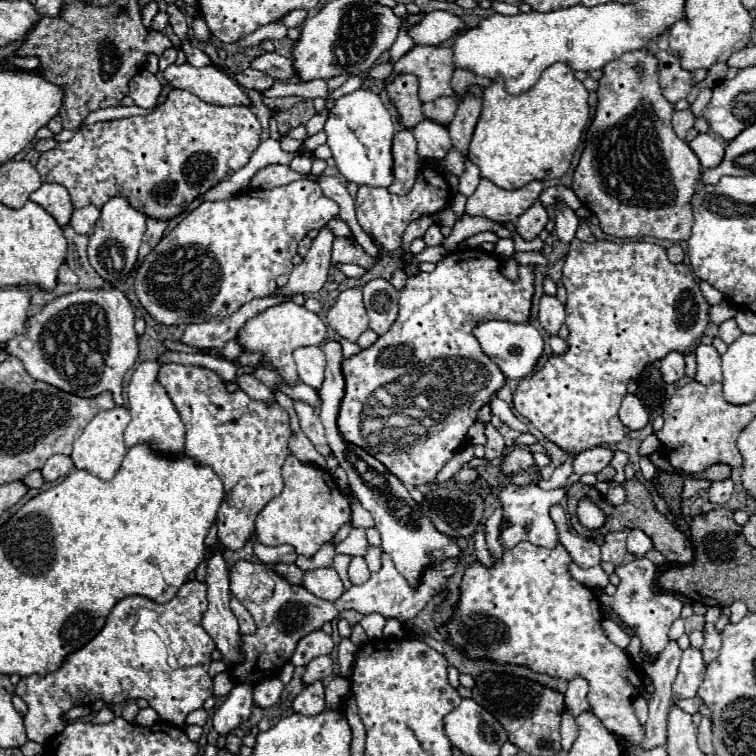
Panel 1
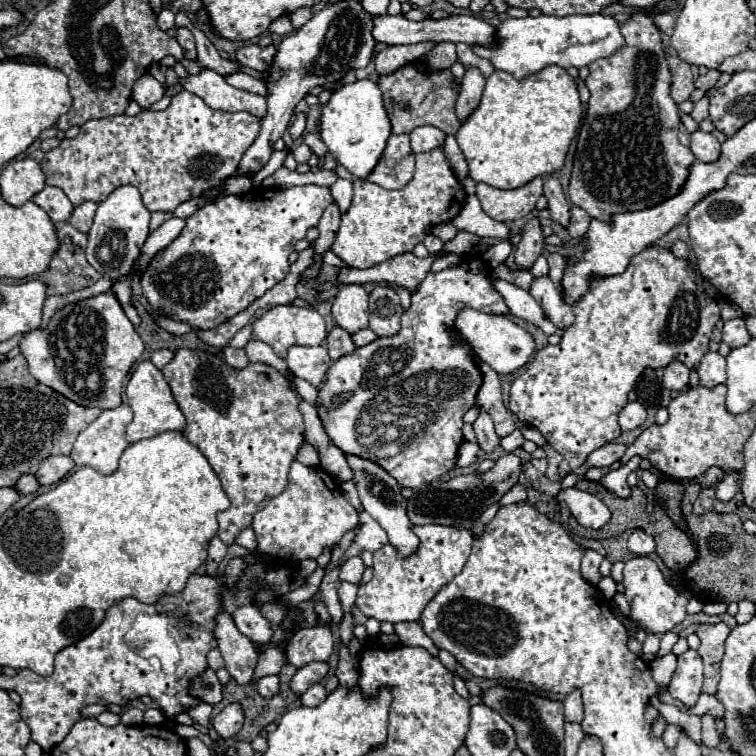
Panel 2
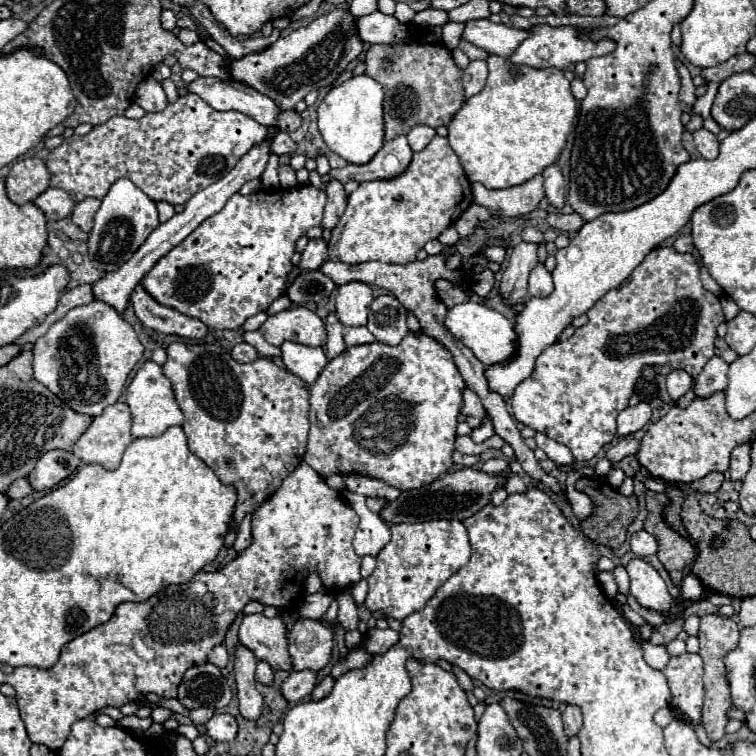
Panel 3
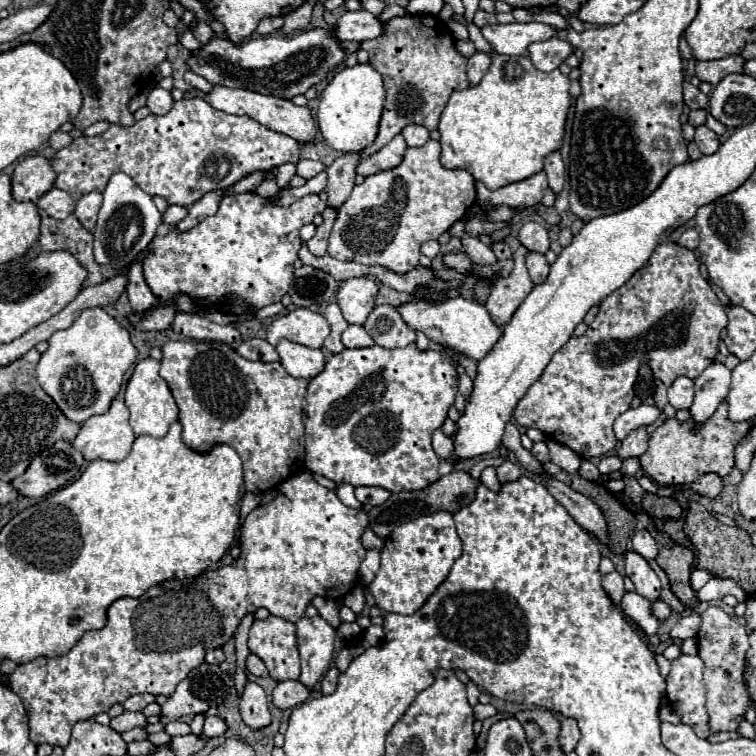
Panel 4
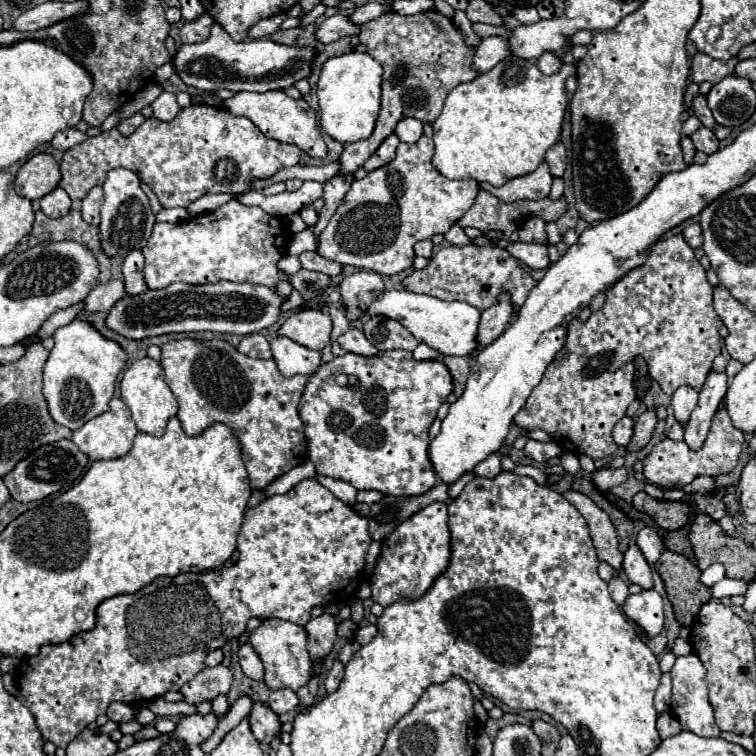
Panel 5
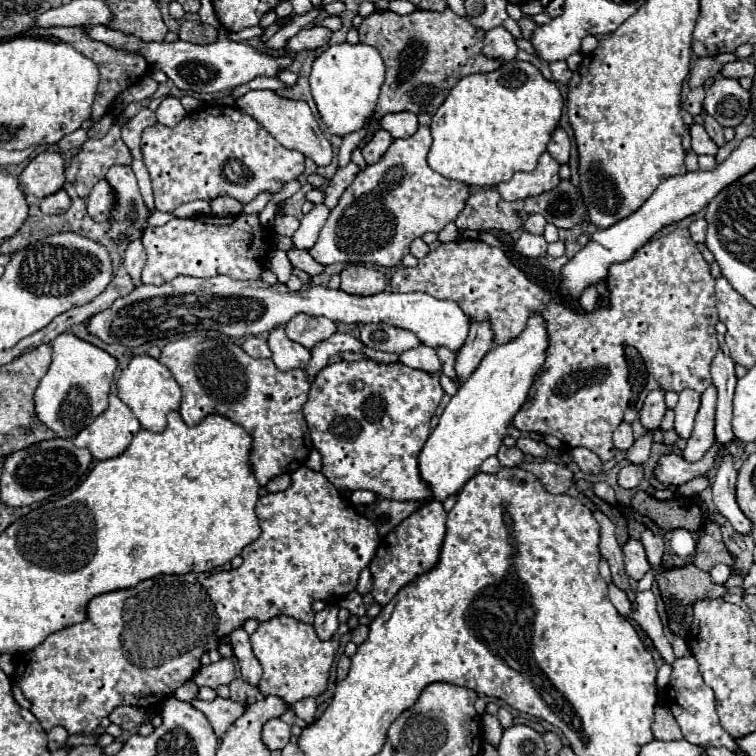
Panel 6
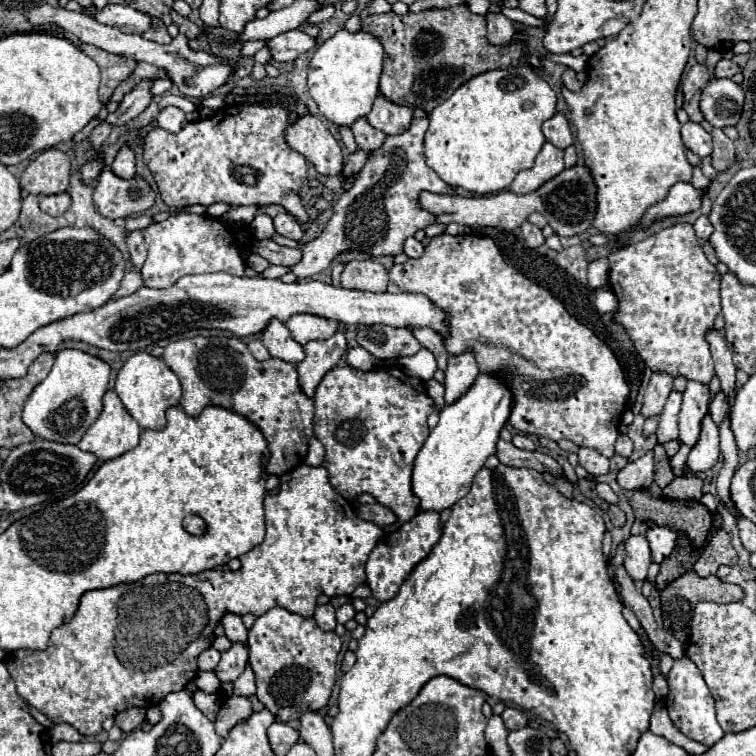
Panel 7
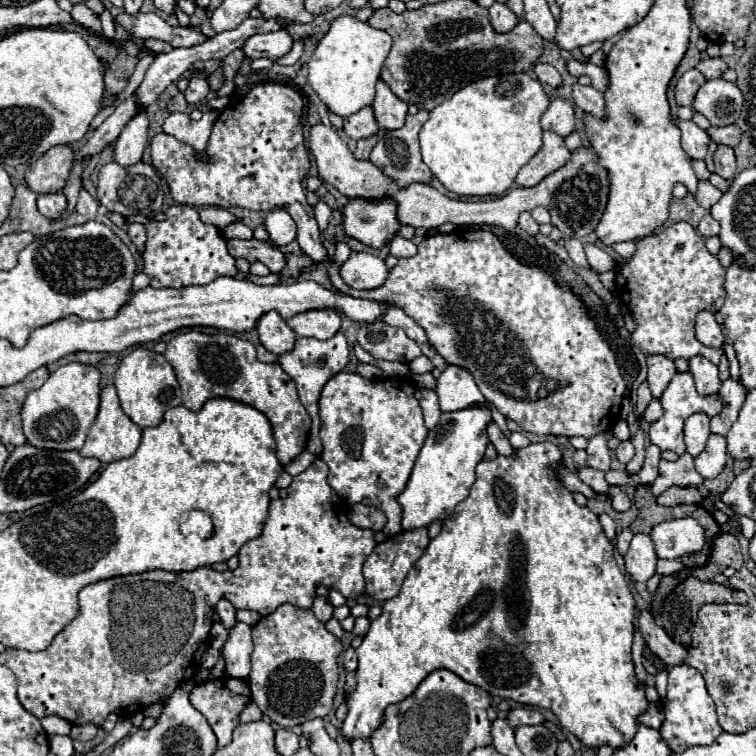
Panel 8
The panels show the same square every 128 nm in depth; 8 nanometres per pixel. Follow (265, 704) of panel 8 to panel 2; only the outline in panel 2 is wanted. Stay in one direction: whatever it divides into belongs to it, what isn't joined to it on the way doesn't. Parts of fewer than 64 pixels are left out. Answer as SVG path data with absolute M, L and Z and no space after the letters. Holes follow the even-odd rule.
M252 604L238 606L238 610L234 612L234 622L236 622L236 628L252 642L266 644L272 638L270 622Z

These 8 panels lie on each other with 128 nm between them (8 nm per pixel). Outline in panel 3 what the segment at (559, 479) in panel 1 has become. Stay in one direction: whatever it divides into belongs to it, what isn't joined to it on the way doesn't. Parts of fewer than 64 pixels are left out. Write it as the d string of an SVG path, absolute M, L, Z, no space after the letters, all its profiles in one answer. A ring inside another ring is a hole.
M654 248L622 282L622 286L608 290L586 312L586 316L588 322L568 340L548 346L536 358L532 376L522 380L510 398L516 420L568 446L574 454L574 462L594 458L604 444L610 444L616 438L616 416L628 406L642 366L650 364L658 374L666 376L674 370L676 352L676 368L682 368L696 378L704 364L714 356L716 328L724 322L720 300L702 288L700 265L696 258L692 254L678 254L674 248Z

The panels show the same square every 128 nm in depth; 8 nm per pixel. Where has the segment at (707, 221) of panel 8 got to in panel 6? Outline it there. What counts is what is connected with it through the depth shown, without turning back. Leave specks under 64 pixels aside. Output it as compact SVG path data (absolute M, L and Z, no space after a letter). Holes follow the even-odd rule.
M698 218L690 224L690 236L692 240L698 244L698 242L704 242L704 236L706 236L706 220L704 218Z

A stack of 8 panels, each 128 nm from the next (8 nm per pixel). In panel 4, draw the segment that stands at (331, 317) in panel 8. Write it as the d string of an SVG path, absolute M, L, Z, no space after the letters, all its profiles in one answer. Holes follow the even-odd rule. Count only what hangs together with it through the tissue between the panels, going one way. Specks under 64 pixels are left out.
M294 308L286 316L276 318L268 330L266 340L276 346L282 338L308 346L308 348L322 348L326 336L330 334L330 324L318 312L308 308Z

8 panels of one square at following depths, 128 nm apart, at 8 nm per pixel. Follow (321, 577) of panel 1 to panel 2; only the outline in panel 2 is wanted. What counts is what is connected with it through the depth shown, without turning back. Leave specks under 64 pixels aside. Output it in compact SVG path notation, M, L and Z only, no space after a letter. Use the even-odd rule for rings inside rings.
M360 512L360 532L356 534L352 546L344 552L342 556L342 562L346 562L348 558L352 556L358 556L362 550L370 550L370 552L376 552L380 550L382 546L388 544L388 536L386 532L380 528L380 524L368 514L368 512ZM336 566L322 578L322 584L318 588L318 596L326 604L326 610L330 612L330 616L336 624L340 624L344 618L344 610L338 600L338 582L340 582L340 578L338 578L338 566Z

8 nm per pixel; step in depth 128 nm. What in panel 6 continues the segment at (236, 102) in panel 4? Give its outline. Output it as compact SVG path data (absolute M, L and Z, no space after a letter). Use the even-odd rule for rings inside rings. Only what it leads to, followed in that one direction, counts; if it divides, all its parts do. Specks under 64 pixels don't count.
M250 90L242 98L236 100L236 108L242 110L244 114L252 116L264 130L268 130L284 148L298 150L306 158L312 158L316 166L328 166L332 160L332 146L322 134L310 106L302 100L290 100L284 98L272 90Z

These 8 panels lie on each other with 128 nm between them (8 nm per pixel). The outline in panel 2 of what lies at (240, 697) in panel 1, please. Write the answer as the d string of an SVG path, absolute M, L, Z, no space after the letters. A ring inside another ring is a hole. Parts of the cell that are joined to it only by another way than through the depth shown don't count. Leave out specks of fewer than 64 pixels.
M272 646L272 648L266 648L262 654L260 654L260 660L258 660L258 666L254 670L254 676L252 676L252 684L258 682L262 676L268 676L268 674L278 674L280 668L284 666L286 662L286 656L284 656L284 650L282 646ZM236 702L236 704L228 704L220 714L214 716L212 720L212 726L214 730L218 732L220 738L232 738L244 724L244 710L242 706Z

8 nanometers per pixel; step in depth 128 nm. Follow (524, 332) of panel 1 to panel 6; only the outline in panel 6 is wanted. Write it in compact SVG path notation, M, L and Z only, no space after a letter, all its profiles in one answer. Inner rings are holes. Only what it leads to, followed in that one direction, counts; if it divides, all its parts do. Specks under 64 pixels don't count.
M176 276L162 286L138 286L128 296L118 298L108 310L90 318L88 330L100 340L112 344L124 344L128 348L142 346L150 340L170 338L196 330L218 330L226 336L256 336L276 326L286 324L296 314L326 316L334 322L360 324L360 322L386 322L410 330L418 340L430 348L448 348L458 352L468 338L470 316L454 300L438 300L424 292L396 294L378 292L372 296L352 296L344 290L330 290L324 286L310 286L300 292L288 290L286 284L270 286L262 280L232 280L228 276L192 278Z

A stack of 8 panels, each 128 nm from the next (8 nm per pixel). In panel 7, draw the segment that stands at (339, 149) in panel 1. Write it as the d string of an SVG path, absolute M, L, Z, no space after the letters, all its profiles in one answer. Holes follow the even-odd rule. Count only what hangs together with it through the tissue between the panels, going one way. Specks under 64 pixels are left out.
M338 30L330 40L318 46L308 66L308 88L312 100L320 108L320 114L336 126L352 126L358 118L366 116L372 110L374 98L378 96L382 60L382 42L362 30L356 34Z

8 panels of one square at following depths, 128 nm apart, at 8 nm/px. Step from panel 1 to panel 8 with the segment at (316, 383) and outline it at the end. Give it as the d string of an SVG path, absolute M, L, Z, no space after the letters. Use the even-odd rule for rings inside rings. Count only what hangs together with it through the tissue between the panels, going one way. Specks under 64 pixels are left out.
M268 312L258 320L256 326L258 334L260 334L260 342L266 350L270 350L276 356L282 356L286 352L292 352L296 336L294 332L288 328L288 324L280 318L278 312Z

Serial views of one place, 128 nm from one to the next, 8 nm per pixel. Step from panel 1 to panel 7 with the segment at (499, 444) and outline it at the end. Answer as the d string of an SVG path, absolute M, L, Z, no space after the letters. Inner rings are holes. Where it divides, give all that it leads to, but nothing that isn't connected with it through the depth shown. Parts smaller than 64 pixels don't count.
M414 328L412 332L414 332L414 336L418 338L418 342L436 356L438 368L440 368L440 370L446 370L446 364L448 364L448 356L450 356L450 354L448 354L448 350L446 350L446 346L444 346L444 338L442 338L440 334L432 332L430 328Z

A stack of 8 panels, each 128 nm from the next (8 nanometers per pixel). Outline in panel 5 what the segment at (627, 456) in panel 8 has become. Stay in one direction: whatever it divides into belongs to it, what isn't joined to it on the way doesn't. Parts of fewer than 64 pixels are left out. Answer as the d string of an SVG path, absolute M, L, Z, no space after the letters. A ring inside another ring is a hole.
M624 416L612 430L612 436L614 436L614 442L618 446L626 446L632 438L632 426L634 426L634 420L630 416Z

